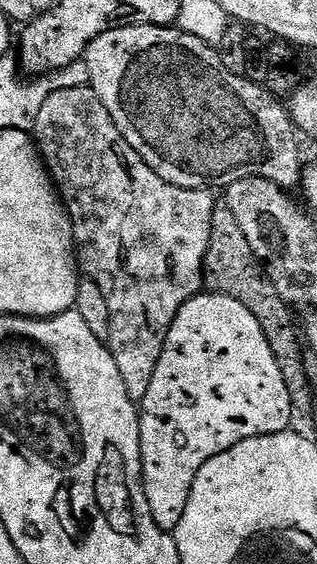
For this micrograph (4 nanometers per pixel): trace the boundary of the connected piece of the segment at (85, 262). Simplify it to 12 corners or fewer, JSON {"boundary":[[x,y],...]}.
{"boundary":[[90,86],[33,139],[129,398],[204,291],[216,197],[158,176]]}

